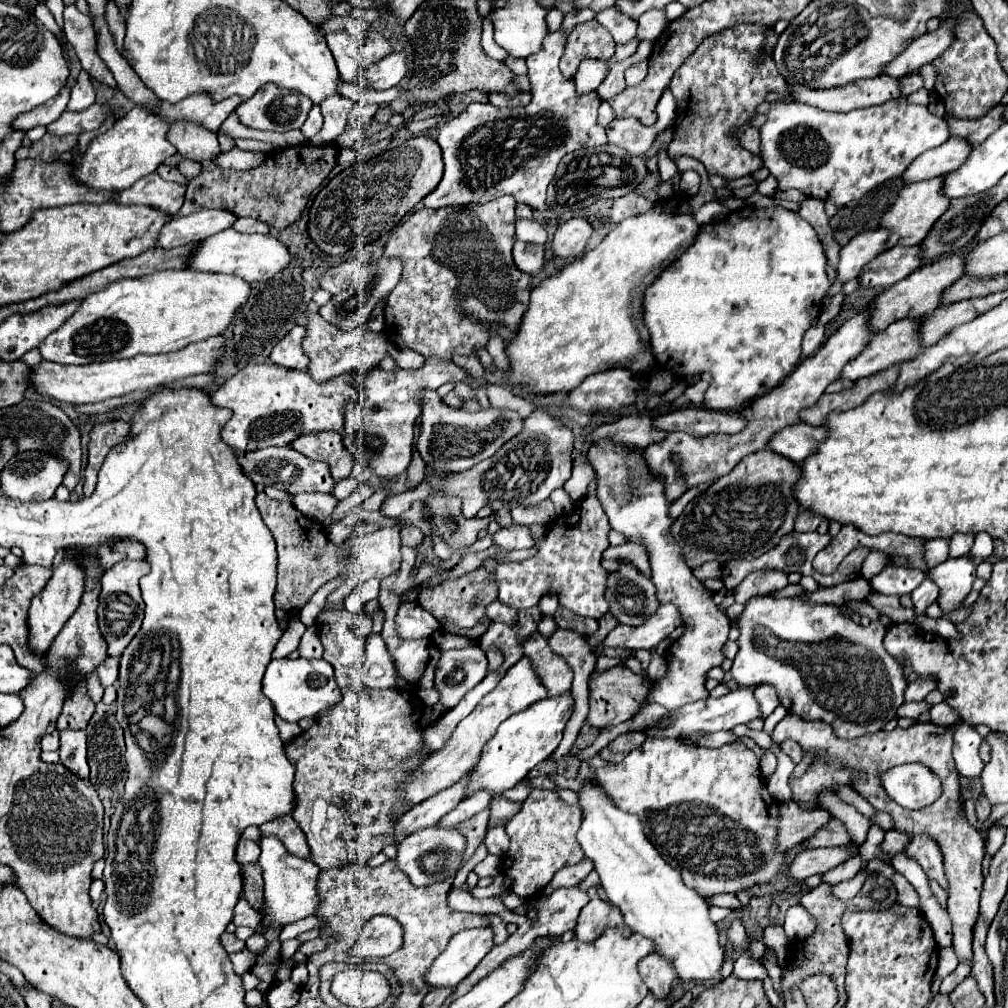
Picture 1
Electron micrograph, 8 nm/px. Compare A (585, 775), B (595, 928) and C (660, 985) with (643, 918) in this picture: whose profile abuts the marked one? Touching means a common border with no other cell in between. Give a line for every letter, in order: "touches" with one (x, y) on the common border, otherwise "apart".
A: touches (645, 836)
B: touches (621, 914)
C: touches (668, 961)

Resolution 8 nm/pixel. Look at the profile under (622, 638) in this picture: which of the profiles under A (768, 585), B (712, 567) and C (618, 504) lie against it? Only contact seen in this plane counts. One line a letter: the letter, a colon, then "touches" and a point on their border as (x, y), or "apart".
A: apart
B: apart
C: touches (677, 610)

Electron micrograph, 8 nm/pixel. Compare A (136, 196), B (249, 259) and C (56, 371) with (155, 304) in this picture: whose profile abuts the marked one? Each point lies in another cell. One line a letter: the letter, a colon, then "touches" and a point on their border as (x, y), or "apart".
A: apart
B: touches (219, 273)
C: touches (129, 357)

